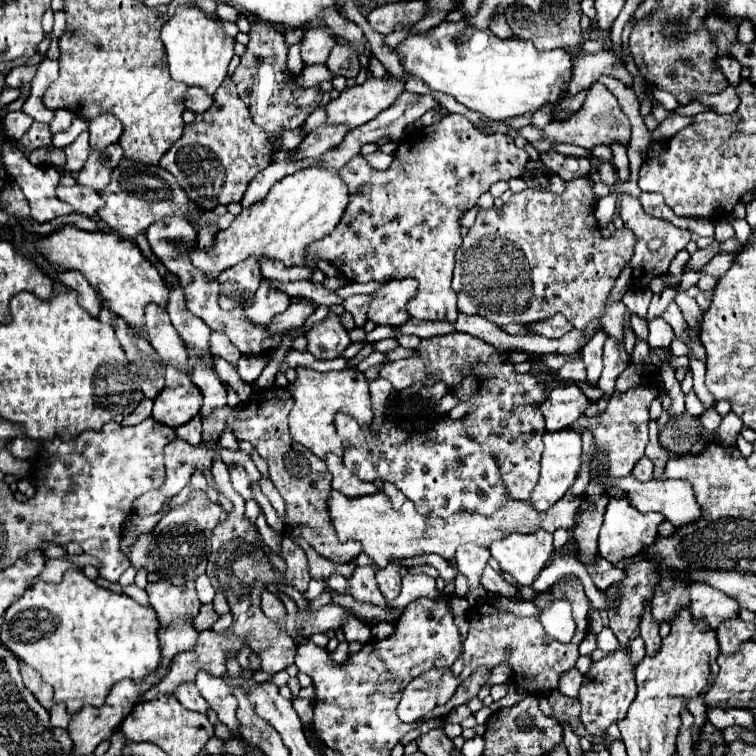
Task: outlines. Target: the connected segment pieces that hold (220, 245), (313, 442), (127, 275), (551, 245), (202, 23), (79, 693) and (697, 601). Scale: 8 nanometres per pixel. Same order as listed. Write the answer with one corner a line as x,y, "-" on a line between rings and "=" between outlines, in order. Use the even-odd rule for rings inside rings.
321,164
305,166
273,184
267,198
255,202
249,208
243,208
233,224
215,236
213,252
193,252
193,264
215,278
221,270
245,260
247,256
267,256
281,260
285,266
309,268
309,246
329,234
341,222
347,204
349,186
343,182
339,170
329,170
=
297,366
297,378
291,382
293,390
293,408
289,412
289,430
291,438
311,450
315,456
325,458
327,452
337,456
343,454
341,440
333,426
335,412
343,410
351,414
357,422
371,422
371,398
369,398
369,380
357,368
341,370
341,372
317,372
305,366
=
65,226
65,228
53,232
51,236
43,238
37,244
37,248
59,270
79,270
87,278
87,282
99,292
103,306
109,308
111,312
115,312
117,316
121,316
129,326
133,326
135,332
145,332
145,308
147,308
147,304
153,302
161,308
167,308
171,288
165,284
165,280
161,278
157,268
151,266
151,262
143,256
139,246
135,242
131,242
129,238
121,238
117,232
85,232
85,230
79,230
73,226
=
579,176
565,182
563,194
543,190
523,190
511,196
501,210
479,210
475,224
463,238
455,254
453,290
457,292
459,312
479,314
497,326
503,324
525,324
541,318
551,318
555,312
563,312
575,328
585,328
593,318
603,312
603,330
623,340
623,318
627,308
623,302
611,302
609,294
615,286
617,276
633,256
635,240
631,230
617,230
615,236
603,238
595,220
595,192
589,176
=
177,6
175,14
161,28
161,40
167,50
171,78
187,86
201,86
209,94
215,94
217,86
227,78
227,66
235,56
235,38
223,30
223,22
207,16
199,6
=
67,570
63,580
57,584
43,580
35,582
17,602
7,608
3,616
1,642
53,686
55,702
65,704
67,712
75,714
83,706
101,706
115,682
123,678
139,680
157,668
157,662
161,660
157,626
159,622
153,608
137,604
127,594
115,594
99,588
81,570
=
697,582
697,584
691,584
689,610
695,622
703,620
715,630
725,618
737,616
739,604
727,594
721,594
721,590
715,590
713,586
709,586
707,582

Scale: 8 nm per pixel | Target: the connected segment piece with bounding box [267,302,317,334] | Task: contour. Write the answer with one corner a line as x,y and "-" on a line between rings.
293,302
285,312
273,316
273,320
267,324
269,334
279,334
281,330
291,330
291,328
303,326
307,316
313,314
315,308
317,306
313,306
309,302

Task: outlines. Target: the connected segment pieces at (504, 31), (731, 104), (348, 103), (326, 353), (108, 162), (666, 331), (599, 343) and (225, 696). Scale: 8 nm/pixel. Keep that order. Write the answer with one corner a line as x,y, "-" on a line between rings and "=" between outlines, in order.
495,16
493,20
491,20
491,24
489,24
489,30
497,36
497,38
511,38
513,36
513,32
509,30
509,26
507,26
507,22
505,22
505,16
=
731,84
719,94
697,94
693,100
709,106
717,114
733,114
739,106
739,98
737,98
735,88
=
367,78
365,84
345,88
337,100
329,100
325,110
325,122
321,128
327,126
347,126
357,128
365,122
373,120
381,110
391,106
397,96
403,92
403,82
391,78
389,82
379,78
=
329,314
323,322
317,322
307,332
307,352
311,352
317,360
333,360
343,354
343,350
351,344
347,330
339,322
337,314
=
119,143
108,146
105,150
91,149
85,166
75,174
77,182
91,186
93,190
103,190
109,184
111,170
119,164
124,152
=
655,318
649,322
649,346
651,348
669,348
671,340
675,338
671,326
663,318
=
599,330
599,332
583,346
583,350
581,350
585,368
587,368
587,382
589,382
591,386
597,384
597,380
599,380
599,376
601,376
601,370
603,370
603,362
601,362
603,342
605,342
605,332
=
199,670
197,672
197,678
195,678
195,684
201,692
201,696
209,702
209,706
217,712
219,720
225,722
235,738
241,738
237,728
239,728
239,722
237,722
237,716
235,716
235,710
237,710
237,700
233,698
231,690
227,688
227,682
221,680
221,678
213,678
211,674
207,674
205,670

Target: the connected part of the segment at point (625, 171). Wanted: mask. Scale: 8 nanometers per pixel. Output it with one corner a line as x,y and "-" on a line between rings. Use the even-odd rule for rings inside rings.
611,144
613,150
613,166
617,168
617,176
621,182
629,178
629,160
627,160
627,148
623,144

